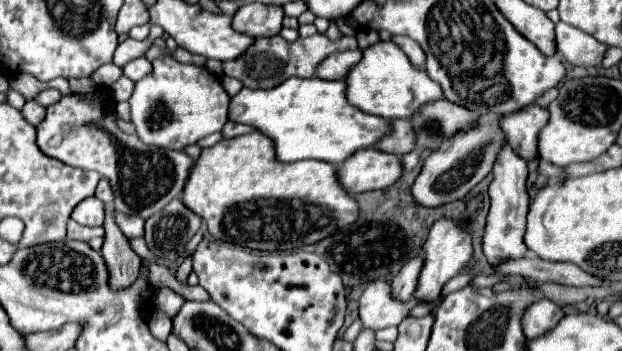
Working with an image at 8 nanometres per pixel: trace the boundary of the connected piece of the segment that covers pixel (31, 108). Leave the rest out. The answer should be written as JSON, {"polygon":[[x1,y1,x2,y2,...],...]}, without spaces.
{"polygon":[[35,100,27,102,25,108,23,108,23,116,25,116,33,126,37,126,37,124,45,118,45,114,47,114,47,110,45,110,41,104,35,104]]}

